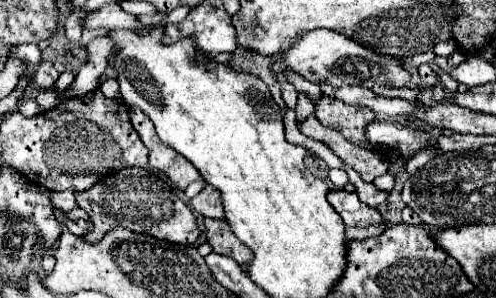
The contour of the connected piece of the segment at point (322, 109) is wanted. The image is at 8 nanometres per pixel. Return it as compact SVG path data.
M324 95L316 105L316 119L326 127L338 129L354 145L360 145L364 149L378 151L378 153L386 151L386 149L382 149L384 145L372 147L364 137L364 127L374 119L374 113L368 107L346 105L338 99Z

